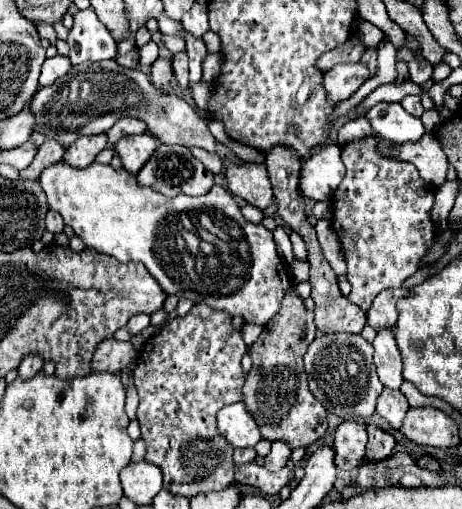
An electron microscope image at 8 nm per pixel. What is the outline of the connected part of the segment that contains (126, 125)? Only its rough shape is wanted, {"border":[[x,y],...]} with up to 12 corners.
{"border":[[138,117],[118,119],[106,135],[114,145],[124,135],[146,133],[146,123]]}

